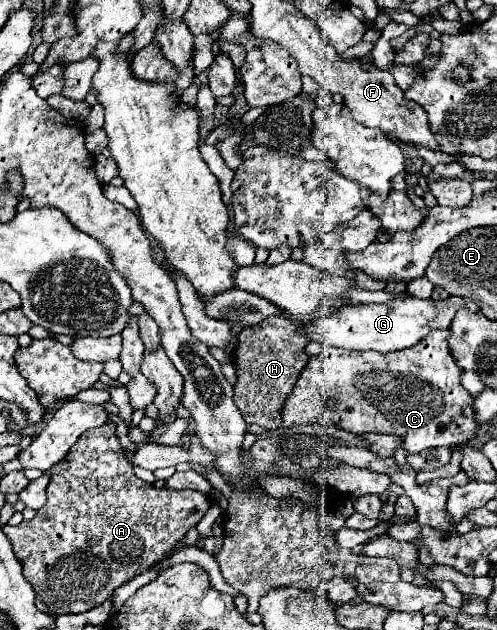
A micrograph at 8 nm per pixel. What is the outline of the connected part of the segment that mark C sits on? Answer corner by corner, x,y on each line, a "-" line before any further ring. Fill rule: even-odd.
435,330
427,334
419,344
403,348
399,352
355,352
345,348
325,348
321,354
311,356
303,368
287,404
283,408
283,426
291,428
295,424
329,424
343,418
343,428
357,434
393,434
403,440
403,448
409,454
417,454
425,448
437,446
459,446
471,440
477,432
475,424
475,406
471,396
459,384
459,368
449,356
447,348
447,330
-
335,398
339,402
337,412
327,408
327,400

